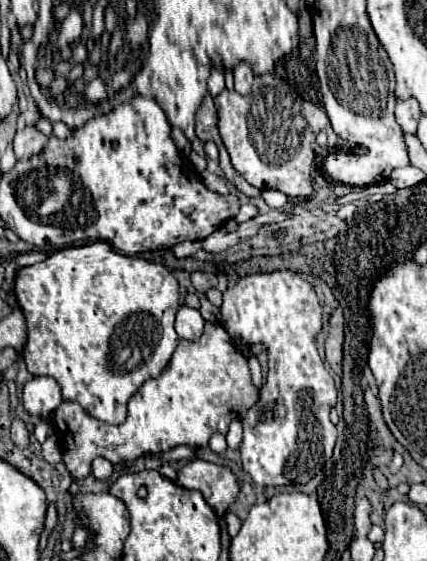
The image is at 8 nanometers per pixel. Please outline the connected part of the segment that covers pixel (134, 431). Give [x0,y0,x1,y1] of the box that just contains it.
[51,323,259,485]

